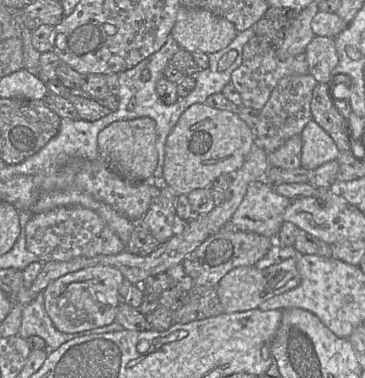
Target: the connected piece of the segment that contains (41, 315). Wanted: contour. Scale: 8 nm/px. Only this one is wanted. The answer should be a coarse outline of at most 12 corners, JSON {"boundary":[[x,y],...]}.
{"boundary":[[44,294],[24,307],[17,335],[39,336],[54,351],[71,339],[122,331],[121,324],[78,333],[58,331],[46,312]]}

